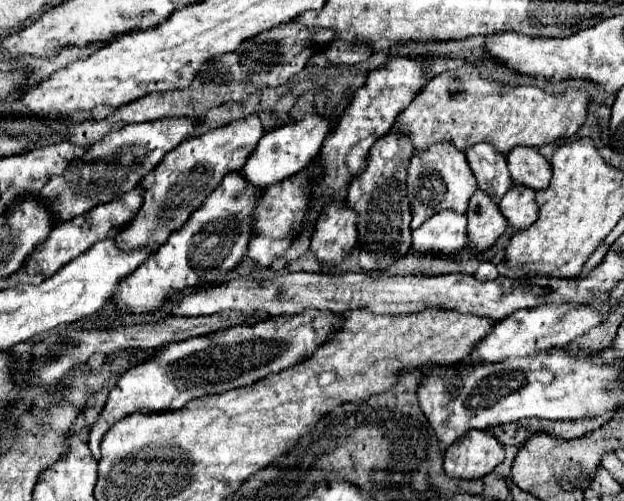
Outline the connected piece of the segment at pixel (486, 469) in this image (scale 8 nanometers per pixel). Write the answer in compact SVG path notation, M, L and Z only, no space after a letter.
M470 430L444 452L444 472L450 478L476 480L488 476L504 460L504 446L486 430Z

